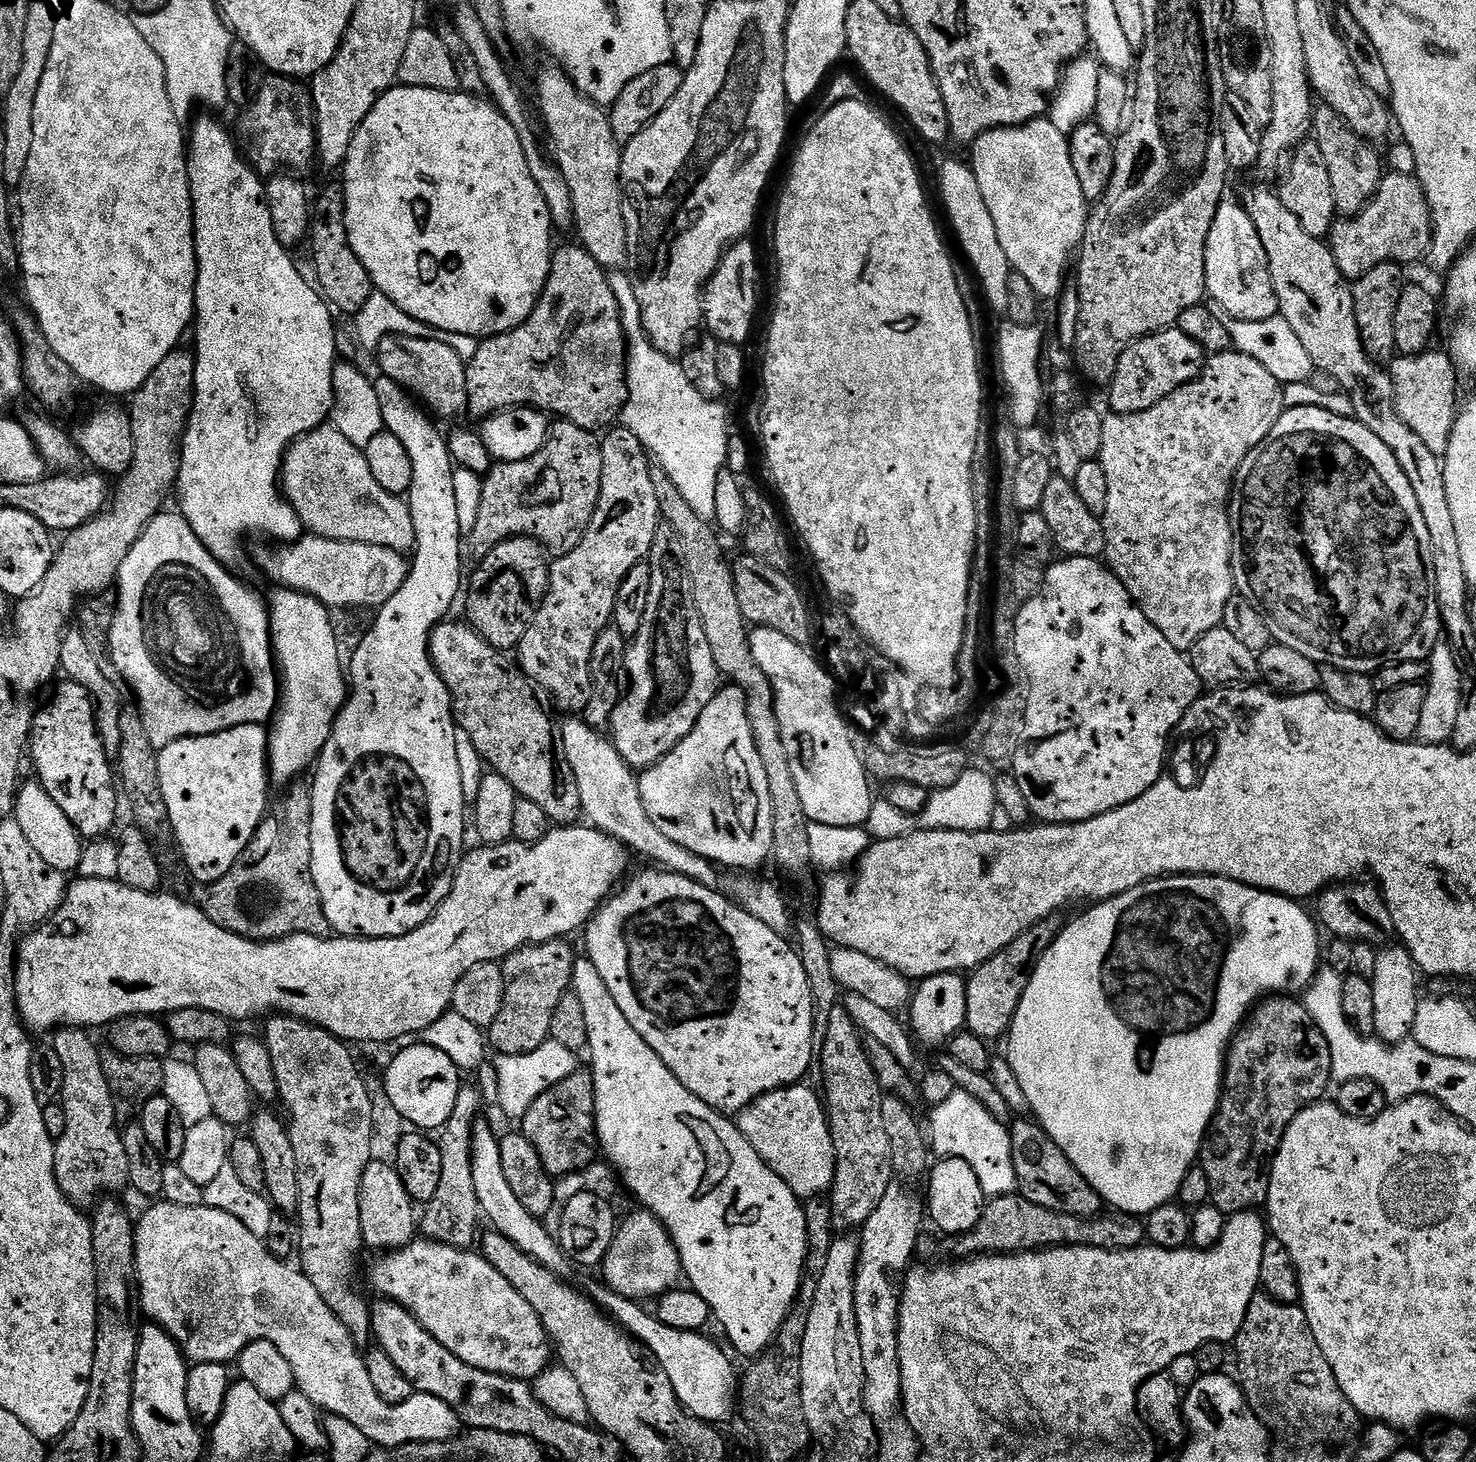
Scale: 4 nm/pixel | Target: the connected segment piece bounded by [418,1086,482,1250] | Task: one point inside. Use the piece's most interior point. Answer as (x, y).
(451, 1217)

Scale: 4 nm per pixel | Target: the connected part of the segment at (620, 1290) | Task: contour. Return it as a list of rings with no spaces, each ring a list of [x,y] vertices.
[[[647,1210],[635,1211],[619,1221],[616,1237],[604,1256],[602,1280],[610,1291],[630,1300],[647,1302],[677,1287],[682,1280],[682,1269],[678,1250],[660,1219]]]

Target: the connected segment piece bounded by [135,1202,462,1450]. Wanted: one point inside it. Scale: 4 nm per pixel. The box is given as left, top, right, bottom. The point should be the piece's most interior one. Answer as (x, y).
(204, 1278)

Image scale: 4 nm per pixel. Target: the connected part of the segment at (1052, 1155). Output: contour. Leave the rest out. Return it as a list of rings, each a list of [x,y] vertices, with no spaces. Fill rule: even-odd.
[[[1013,1119],[1008,1137],[1012,1147],[1014,1174],[1019,1195],[1034,1202],[1034,1206],[1046,1206],[1046,1210],[1054,1210],[1062,1214],[1085,1218],[1101,1215],[1102,1201],[1094,1186],[1090,1186],[1090,1182],[1086,1182],[1082,1174],[1078,1174],[1074,1162],[1070,1162],[1070,1158],[1066,1158],[1066,1154],[1058,1150],[1050,1134],[1046,1134],[1046,1130],[1041,1128],[1035,1119]]]

